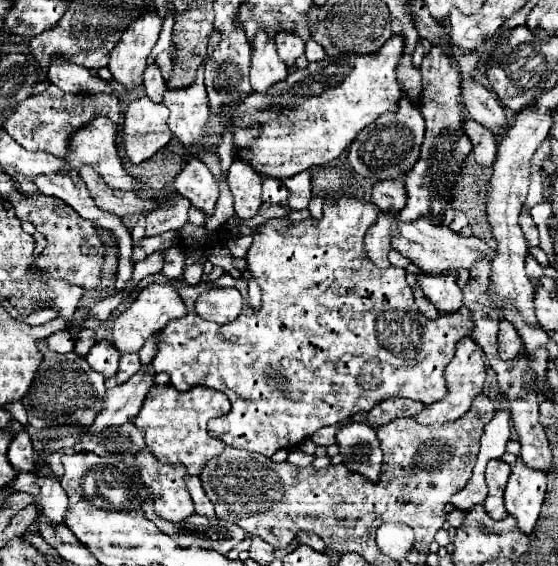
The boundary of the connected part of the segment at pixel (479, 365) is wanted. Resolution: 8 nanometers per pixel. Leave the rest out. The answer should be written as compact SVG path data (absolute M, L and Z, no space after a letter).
M461 338L461 342L455 346L455 356L453 360L455 368L447 368L447 396L443 396L439 402L425 406L423 412L415 418L421 424L443 424L443 422L453 422L459 420L469 408L471 402L477 394L483 392L485 386L485 358L483 358L483 350L471 340L471 338Z

